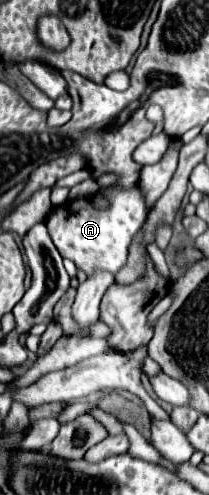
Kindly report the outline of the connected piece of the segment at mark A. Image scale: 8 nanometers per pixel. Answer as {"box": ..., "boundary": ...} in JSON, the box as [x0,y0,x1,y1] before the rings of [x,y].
{"box":[46,186,146,274],"boundary":[[[138,186],[132,190],[108,190],[108,196],[110,208],[106,210],[96,210],[88,200],[78,200],[76,212],[64,216],[64,210],[72,210],[68,204],[64,204],[58,206],[46,220],[54,246],[60,250],[62,256],[72,258],[72,262],[86,274],[90,274],[94,268],[118,272],[122,264],[126,264],[128,248],[134,234],[142,228],[146,220],[146,204]]]}

